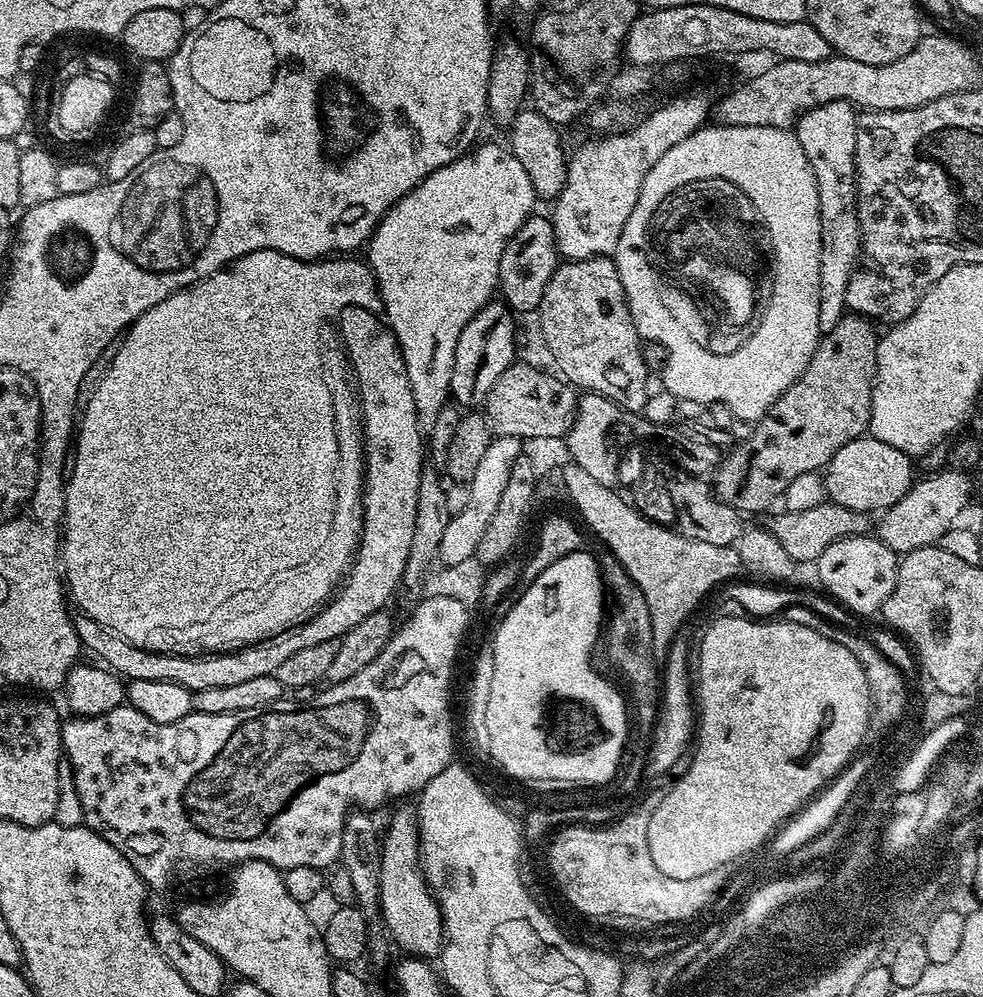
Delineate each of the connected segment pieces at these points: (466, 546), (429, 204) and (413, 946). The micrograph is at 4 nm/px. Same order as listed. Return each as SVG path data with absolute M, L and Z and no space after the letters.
M496 436L486 446L486 455L475 472L474 478L467 484L469 498L467 505L461 513L452 517L442 534L440 554L438 557L441 565L449 565L465 561L466 558L475 556L478 542L482 542L482 534L486 526L490 526L490 518L498 510L498 502L502 493L506 491L506 482L510 479L510 470L514 470L514 462L522 455L522 441L517 436Z
M482 144L465 152L463 156L459 156L454 162L434 170L434 174L430 174L421 184L414 186L414 190L407 192L380 219L380 223L372 231L372 237L368 239L366 245L366 253L368 252L366 263L371 268L380 291L382 316L388 327L392 329L394 338L400 347L402 358L406 362L406 374L410 378L410 390L414 394L414 410L421 429L424 430L434 426L434 421L438 419L442 406L450 403L450 378L454 370L454 350L458 346L458 334L462 334L462 326L466 326L466 322L470 322L470 318L474 318L474 314L478 314L478 310L482 310L482 306L486 306L488 301L497 295L502 250L506 250L506 246L510 242L510 238L518 230L518 226L522 226L522 222L526 222L528 217L533 215L535 208L532 207L538 203L534 186L530 182L526 170L522 170L522 162L518 162L518 158L514 158L514 154L507 147L501 146L499 148L496 144Z
M412 809L393 814L381 841L380 910L385 929L393 943L417 959L433 959L443 949L444 920L432 895L420 862L419 817Z

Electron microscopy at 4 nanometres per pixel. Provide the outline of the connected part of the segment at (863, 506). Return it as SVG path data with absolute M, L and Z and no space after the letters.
M865 434L854 438L854 442L846 442L846 446L836 451L823 473L824 491L827 499L838 506L880 514L885 508L894 506L894 502L912 488L912 464L913 457L902 450L894 450L894 446L886 446L886 442L878 442L878 438L871 434Z

